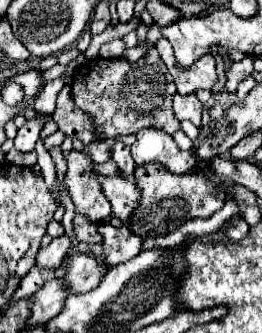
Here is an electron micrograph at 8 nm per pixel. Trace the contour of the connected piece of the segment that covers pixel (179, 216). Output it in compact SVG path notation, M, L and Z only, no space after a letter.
M158 162L136 166L136 184L142 190L142 202L130 218L130 228L142 238L166 236L174 228L184 224L188 218L208 218L224 206L224 200L228 196L224 186L204 174L174 174Z

